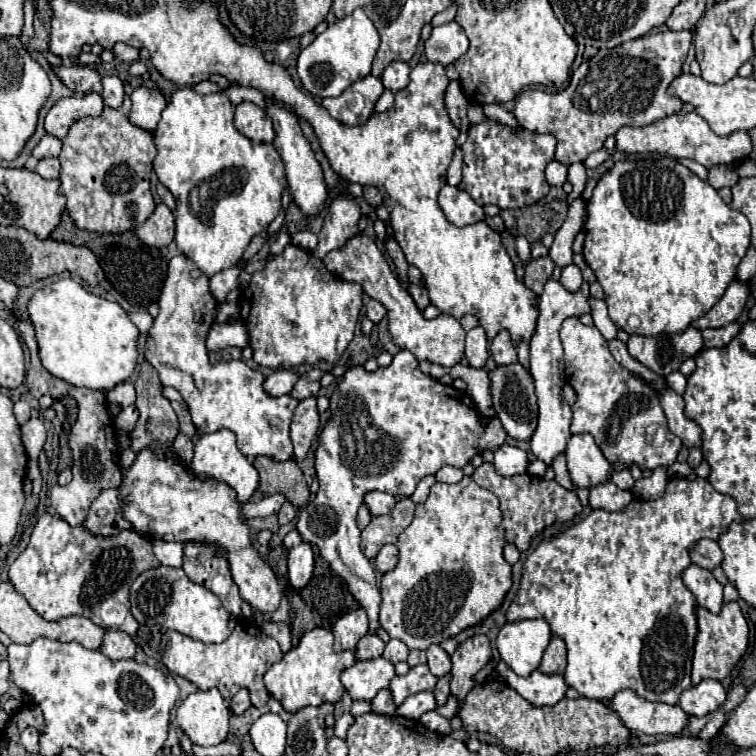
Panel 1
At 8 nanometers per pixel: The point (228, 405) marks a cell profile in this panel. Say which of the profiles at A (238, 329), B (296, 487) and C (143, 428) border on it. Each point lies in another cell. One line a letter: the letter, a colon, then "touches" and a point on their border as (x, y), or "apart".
A: touches (206, 339)
B: touches (272, 458)
C: touches (154, 369)

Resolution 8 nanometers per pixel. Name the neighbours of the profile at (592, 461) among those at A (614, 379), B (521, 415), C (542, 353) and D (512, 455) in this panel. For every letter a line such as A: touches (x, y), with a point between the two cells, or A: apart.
A: touches (596, 444)
B: apart
C: touches (566, 442)
D: apart

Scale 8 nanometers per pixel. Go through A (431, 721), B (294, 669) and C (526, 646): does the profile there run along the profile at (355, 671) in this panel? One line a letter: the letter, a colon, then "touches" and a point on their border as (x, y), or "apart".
A: apart
B: touches (342, 671)
C: apart

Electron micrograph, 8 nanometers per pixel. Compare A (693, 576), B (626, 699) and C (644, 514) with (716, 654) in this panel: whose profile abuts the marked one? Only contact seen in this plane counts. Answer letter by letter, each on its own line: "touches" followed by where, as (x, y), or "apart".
A: touches (710, 611)
B: apart
C: touches (694, 645)

